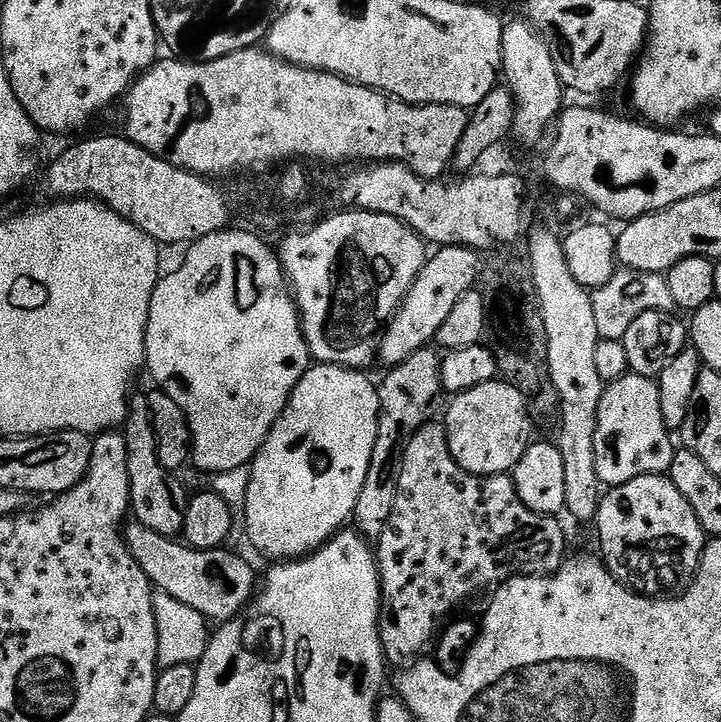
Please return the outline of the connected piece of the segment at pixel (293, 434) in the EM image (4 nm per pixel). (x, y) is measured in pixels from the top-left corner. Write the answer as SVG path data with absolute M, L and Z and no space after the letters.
M313 363L308 369L308 373L301 378L298 386L290 394L286 410L274 422L266 442L260 447L260 453L250 465L252 477L250 478L250 490L246 494L246 502L242 509L244 515L244 528L248 531L248 540L264 556L269 556L269 561L283 562L294 560L301 556L306 556L310 552L327 544L337 532L345 527L344 524L353 519L358 494L362 494L362 486L366 486L366 474L370 470L370 458L374 454L374 442L378 438L378 422L380 421L380 394L377 385L372 384L367 371L358 368L343 368L333 364Z

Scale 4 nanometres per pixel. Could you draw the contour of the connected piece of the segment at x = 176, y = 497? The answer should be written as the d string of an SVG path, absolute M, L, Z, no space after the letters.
M133 399L128 417L124 420L122 431L126 438L126 467L130 469L130 505L131 515L135 523L146 526L163 536L179 537L184 530L186 510L190 492L184 489L179 475L170 473L156 453L156 435L152 425L152 415L148 409L147 399Z

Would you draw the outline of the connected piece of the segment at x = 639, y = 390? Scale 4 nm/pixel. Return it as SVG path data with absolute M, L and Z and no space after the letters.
M629 374L611 381L602 394L594 430L594 458L601 485L615 486L639 476L659 476L667 473L670 462L678 451L677 445L672 445L672 436L673 433L662 422L660 385L655 379Z

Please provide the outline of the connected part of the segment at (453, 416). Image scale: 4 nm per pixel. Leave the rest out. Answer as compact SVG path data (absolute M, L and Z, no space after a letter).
M500 378L455 393L451 400L452 405L442 417L442 423L454 462L458 462L458 466L462 466L462 470L472 476L502 476L511 473L534 440L530 400Z

